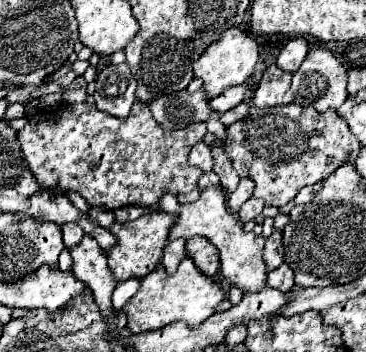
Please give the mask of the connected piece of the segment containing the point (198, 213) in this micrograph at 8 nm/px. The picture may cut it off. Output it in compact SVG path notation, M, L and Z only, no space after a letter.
M211 186L207 190L201 190L199 200L195 200L191 204L179 204L177 196L165 194L159 200L159 204L153 206L153 210L163 210L163 212L179 216L177 224L171 228L171 240L175 240L175 238L189 240L195 234L205 236L207 240L211 240L219 250L221 274L227 282L235 284L243 292L261 292L267 286L267 266L265 266L265 260L263 260L265 238L255 236L253 232L245 232L239 226L237 218L231 212L227 212L225 194L223 194L221 186Z

